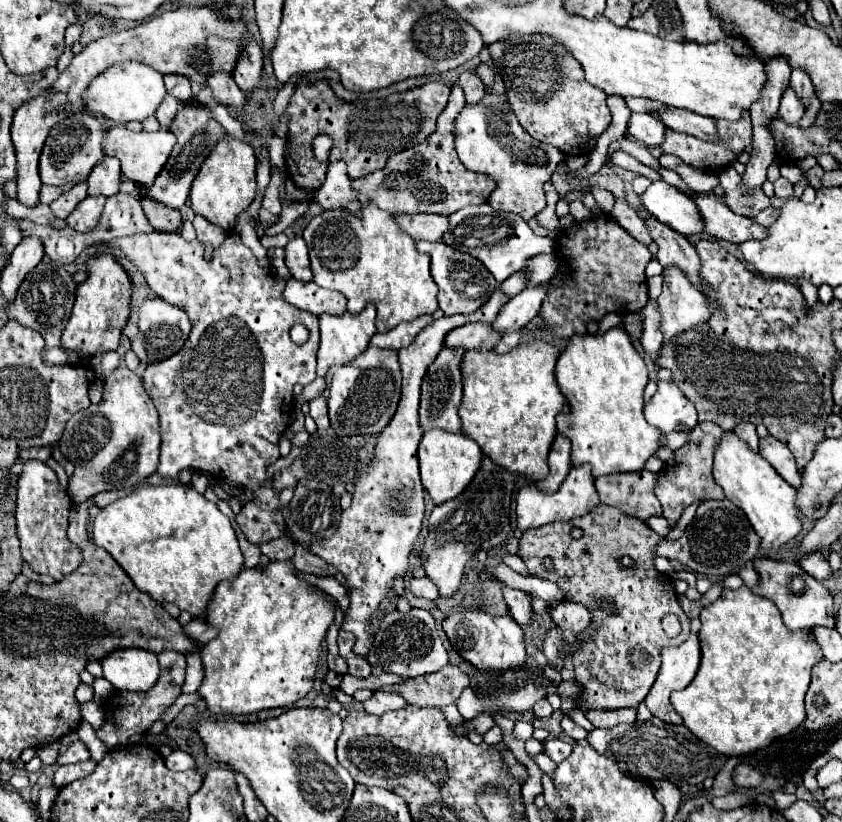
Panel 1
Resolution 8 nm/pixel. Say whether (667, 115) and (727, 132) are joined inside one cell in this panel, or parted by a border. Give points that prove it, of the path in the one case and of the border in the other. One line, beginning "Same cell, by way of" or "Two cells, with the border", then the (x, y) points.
Two cells, with the border (664, 128), (688, 133), (688, 135), (693, 135), (704, 141), (715, 141), (717, 139), (715, 120)

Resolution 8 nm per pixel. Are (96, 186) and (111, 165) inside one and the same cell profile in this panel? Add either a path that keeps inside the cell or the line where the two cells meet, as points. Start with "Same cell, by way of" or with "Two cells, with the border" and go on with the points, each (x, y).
Same cell, by way of (107, 179)

